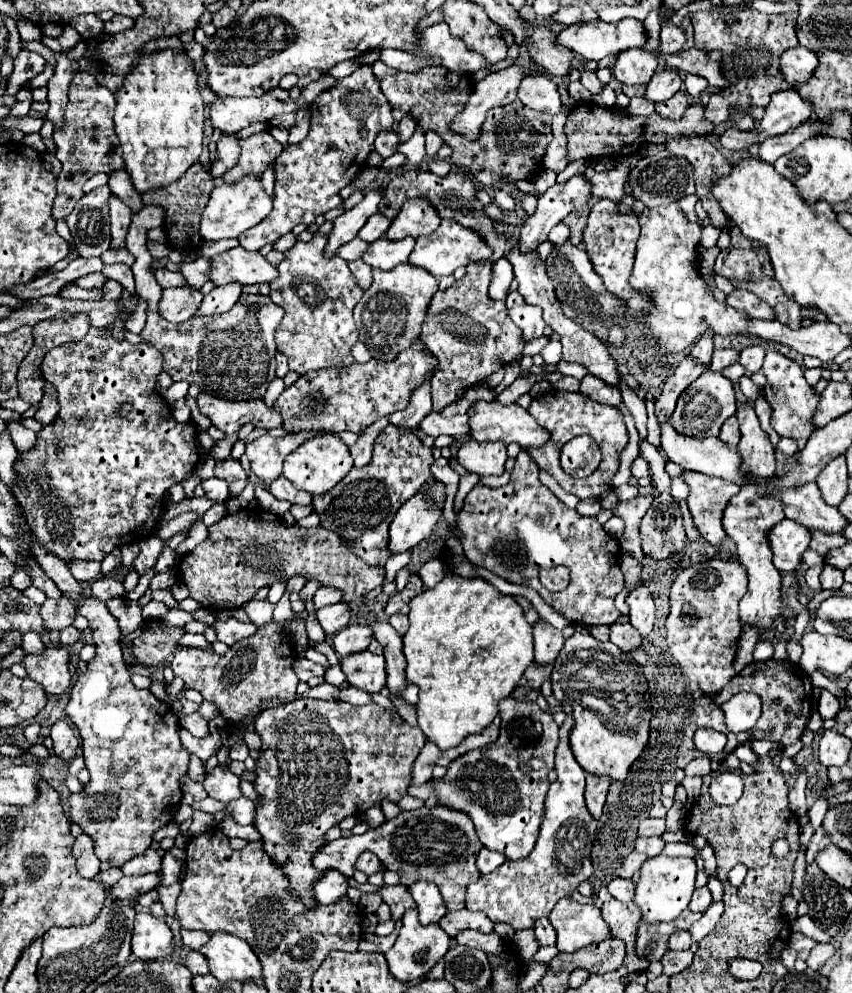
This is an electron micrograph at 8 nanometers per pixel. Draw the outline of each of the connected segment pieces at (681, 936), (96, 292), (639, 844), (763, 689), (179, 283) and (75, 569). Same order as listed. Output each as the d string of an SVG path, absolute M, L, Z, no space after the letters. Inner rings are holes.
M676 931L676 933L670 937L670 945L668 945L668 949L678 951L678 949L690 949L690 947L692 947L690 933L686 933L686 931Z
M70 287L68 293L58 293L64 299L102 299L100 289L82 289L82 287Z
M638 837L636 843L634 843L636 851L640 853L646 853L648 857L654 857L654 855L660 855L662 849L664 849L664 841L662 837Z
M776 659L750 663L736 677L732 677L732 683L728 683L728 687L724 687L720 695L716 695L714 699L702 697L702 709L700 709L700 713L704 713L704 727L714 727L716 731L720 731L728 737L726 749L716 757L718 761L722 761L722 757L732 753L740 743L744 743L748 739L772 739L784 747L796 743L802 737L810 711L812 711L810 677L800 669L800 665L790 663L790 661L776 661ZM738 691L756 691L756 695L762 699L762 715L750 733L732 733L732 731L728 731L728 727L724 723L722 703L728 701L732 695L736 695Z
M156 259L152 263L156 265L156 281L160 287L184 287L186 285L186 281L180 273L172 273L172 271L160 267Z
M76 561L70 565L70 571L76 581L94 581L100 577L100 563L96 561Z

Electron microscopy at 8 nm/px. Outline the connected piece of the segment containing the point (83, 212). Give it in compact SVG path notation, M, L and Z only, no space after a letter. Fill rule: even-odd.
M108 185L86 193L76 209L66 217L78 253L82 257L100 257L110 247L108 221Z

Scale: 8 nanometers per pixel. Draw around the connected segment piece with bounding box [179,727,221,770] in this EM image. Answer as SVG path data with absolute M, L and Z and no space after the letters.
M181 727L179 735L181 743L186 747L187 751L197 755L202 760L204 770L209 757L216 754L221 747L220 733L209 734L206 738L198 739Z

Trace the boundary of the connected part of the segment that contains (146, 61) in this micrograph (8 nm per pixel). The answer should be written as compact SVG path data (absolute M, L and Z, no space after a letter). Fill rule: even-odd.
M160 49L150 55L142 55L136 67L124 77L122 87L114 93L116 97L116 135L120 137L124 151L124 169L130 171L134 189L146 193L160 189L182 177L202 153L204 137L204 103L198 93L198 77L192 63L180 49Z

